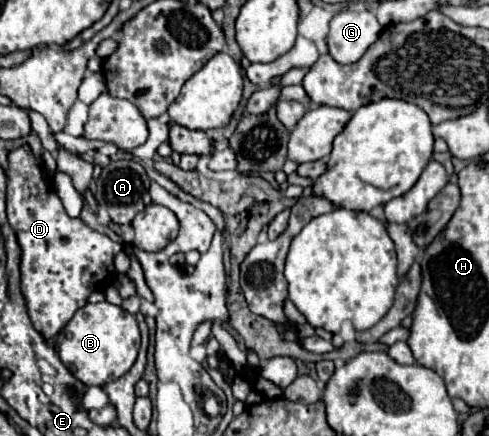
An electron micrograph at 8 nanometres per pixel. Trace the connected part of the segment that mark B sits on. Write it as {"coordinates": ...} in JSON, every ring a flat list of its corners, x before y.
{"coordinates":[[109,302,83,306,59,332,59,358,85,386,105,386,107,382,125,376,137,360,139,346,141,338,135,316]]}

